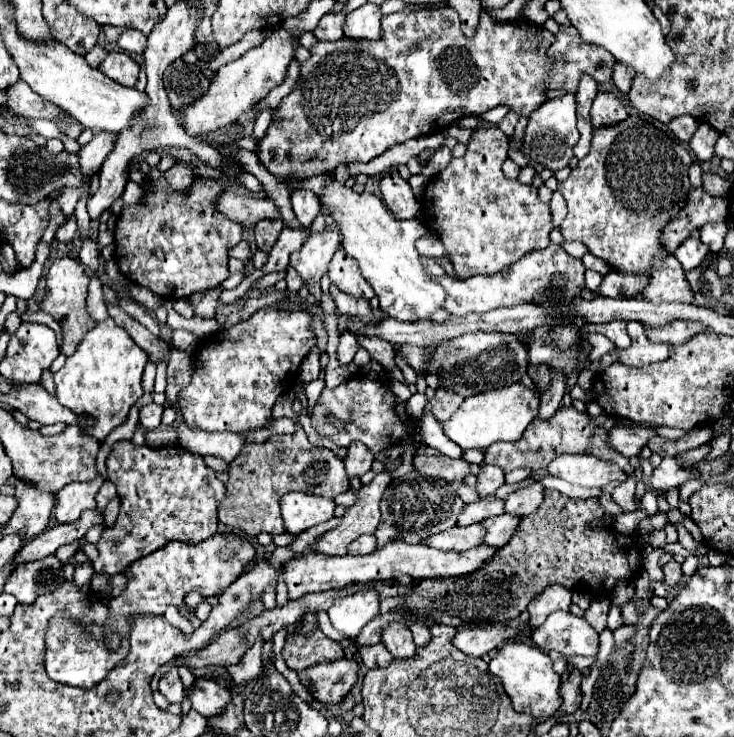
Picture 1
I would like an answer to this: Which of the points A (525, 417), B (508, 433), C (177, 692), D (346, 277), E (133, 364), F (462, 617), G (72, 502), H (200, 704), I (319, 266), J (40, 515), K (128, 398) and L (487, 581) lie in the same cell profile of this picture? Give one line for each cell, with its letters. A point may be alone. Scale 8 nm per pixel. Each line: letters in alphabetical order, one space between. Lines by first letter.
A B
C
D
E K
F L
G
H
I
J

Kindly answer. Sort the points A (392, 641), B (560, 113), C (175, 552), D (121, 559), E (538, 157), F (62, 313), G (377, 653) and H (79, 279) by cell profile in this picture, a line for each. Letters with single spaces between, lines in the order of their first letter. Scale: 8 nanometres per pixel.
A
B E
C
D
F H
G

